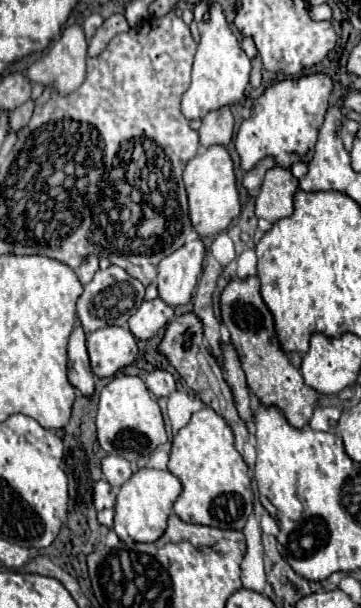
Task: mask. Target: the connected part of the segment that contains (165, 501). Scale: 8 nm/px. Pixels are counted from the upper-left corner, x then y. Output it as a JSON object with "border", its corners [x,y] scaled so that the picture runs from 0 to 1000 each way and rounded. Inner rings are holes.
{"border":[[[388,770],[321,816],[316,875],[349,895],[360,891],[432,891],[463,868],[463,857],[479,845],[482,826],[504,809],[499,789],[465,773]]]}

